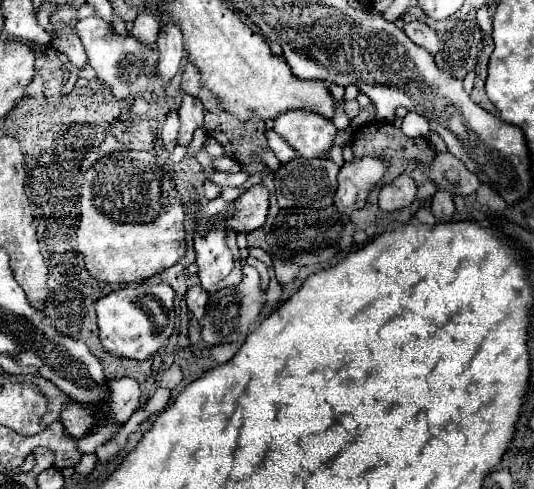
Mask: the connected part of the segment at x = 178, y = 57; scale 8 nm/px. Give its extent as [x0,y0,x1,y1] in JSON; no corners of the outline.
[157,20,185,86]

